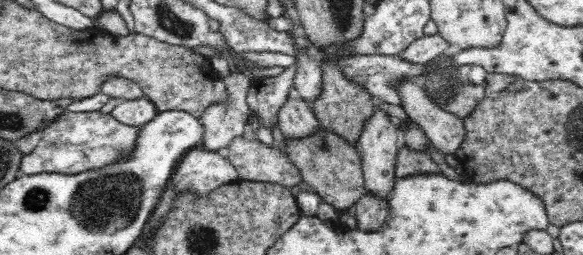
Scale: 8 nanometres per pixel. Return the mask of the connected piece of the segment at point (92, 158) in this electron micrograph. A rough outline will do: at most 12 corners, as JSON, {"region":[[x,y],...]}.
{"region":[[67,110],[19,172],[97,170],[132,153],[139,127]]}

